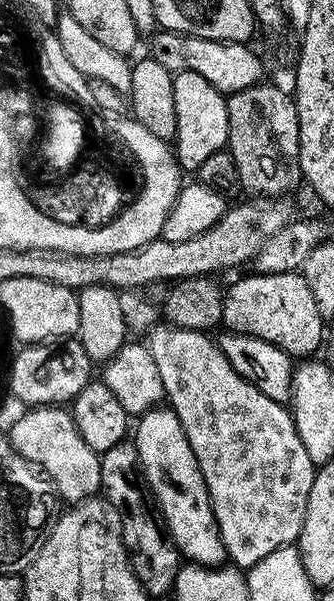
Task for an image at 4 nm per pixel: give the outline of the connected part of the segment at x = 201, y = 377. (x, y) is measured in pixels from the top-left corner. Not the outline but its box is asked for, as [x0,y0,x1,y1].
[148,324,316,572]

